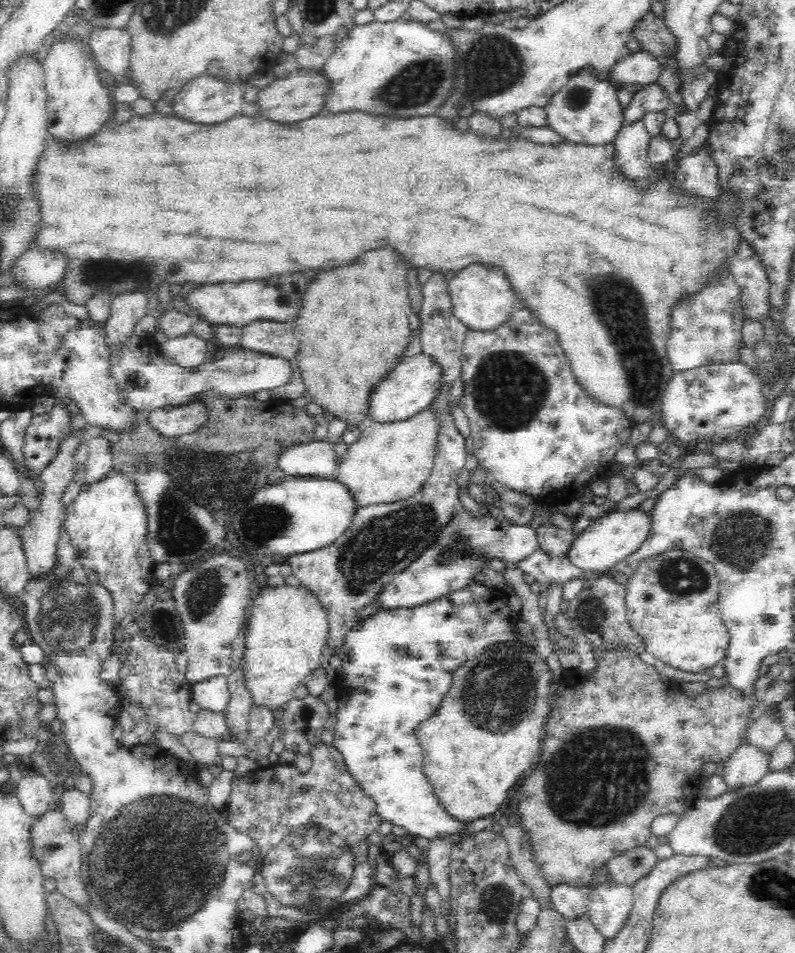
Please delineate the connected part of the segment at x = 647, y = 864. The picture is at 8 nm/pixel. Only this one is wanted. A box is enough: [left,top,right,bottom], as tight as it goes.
[606,845,658,886]

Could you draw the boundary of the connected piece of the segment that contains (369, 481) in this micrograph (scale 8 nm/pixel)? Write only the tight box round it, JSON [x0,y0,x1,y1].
[335,409,436,507]

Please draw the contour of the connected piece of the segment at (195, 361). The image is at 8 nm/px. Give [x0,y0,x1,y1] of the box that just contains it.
[161,332,208,368]

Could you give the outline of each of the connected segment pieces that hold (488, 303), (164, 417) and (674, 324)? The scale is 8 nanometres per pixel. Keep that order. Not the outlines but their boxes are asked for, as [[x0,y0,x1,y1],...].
[[449,262,518,330],[145,401,206,439],[665,258,744,371]]

